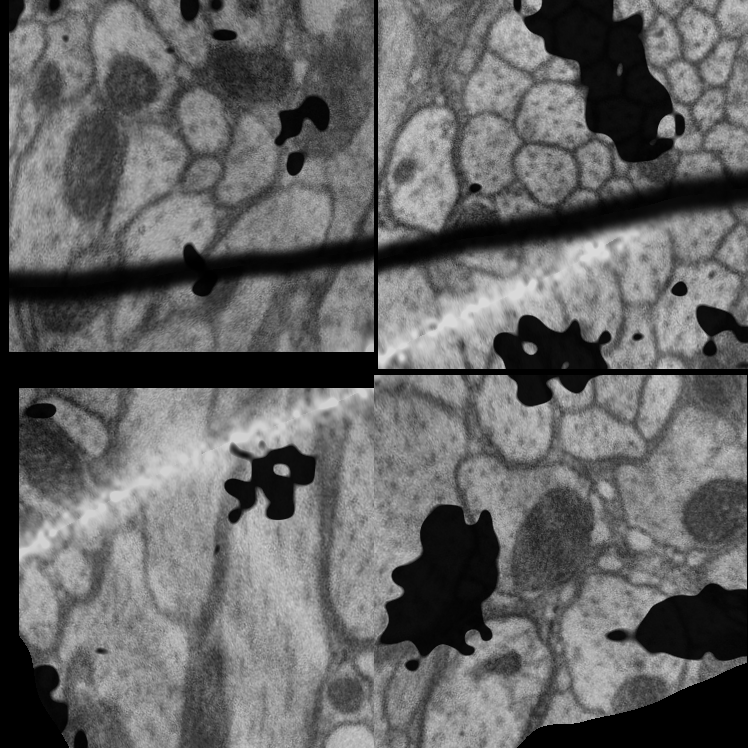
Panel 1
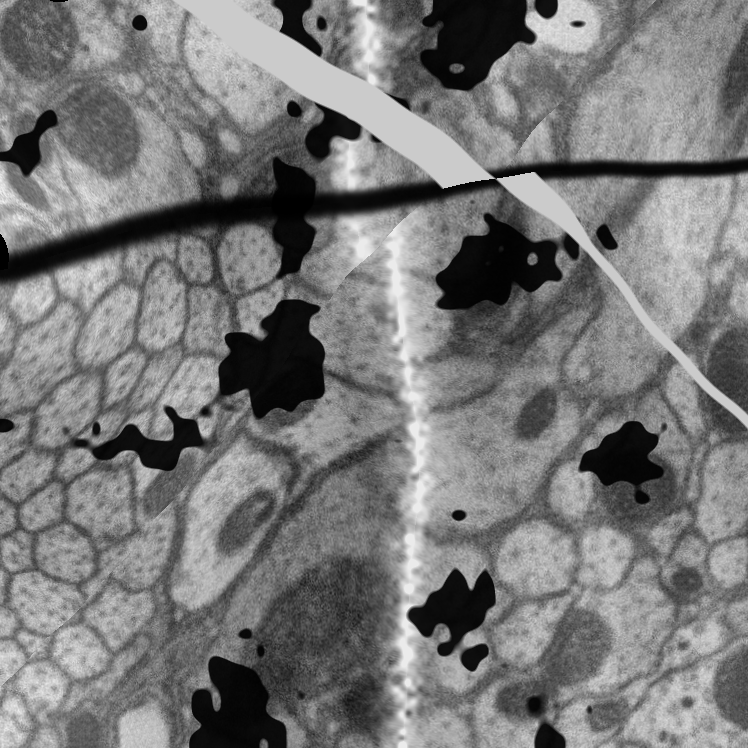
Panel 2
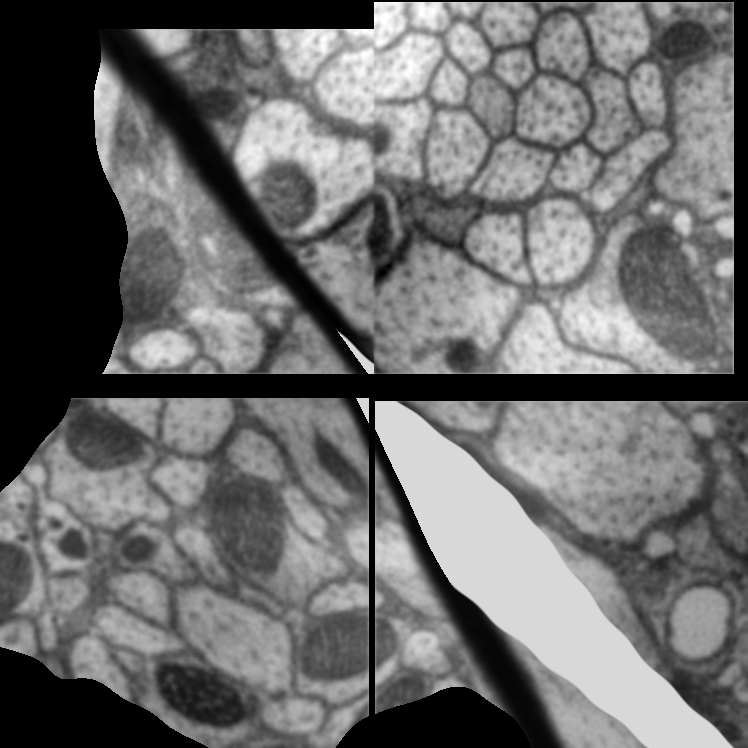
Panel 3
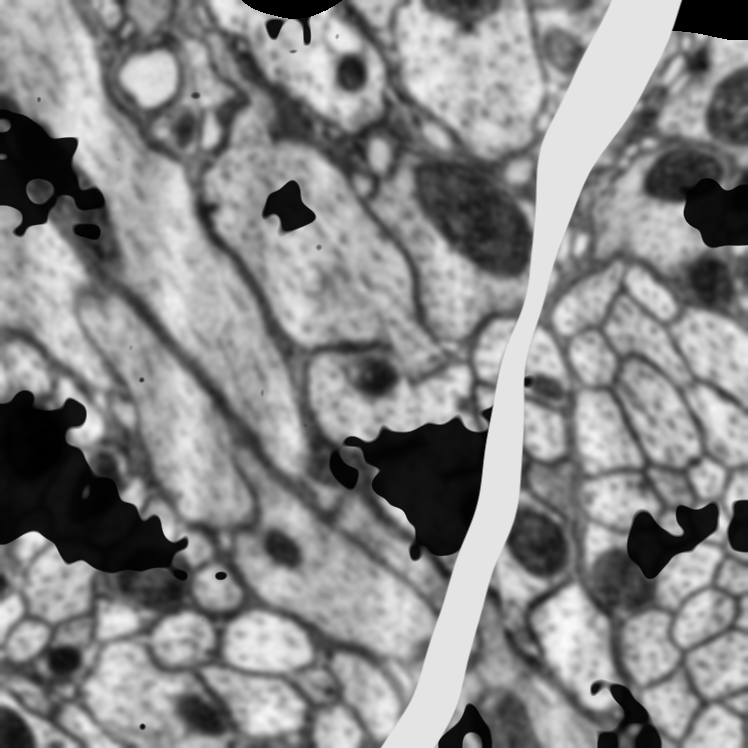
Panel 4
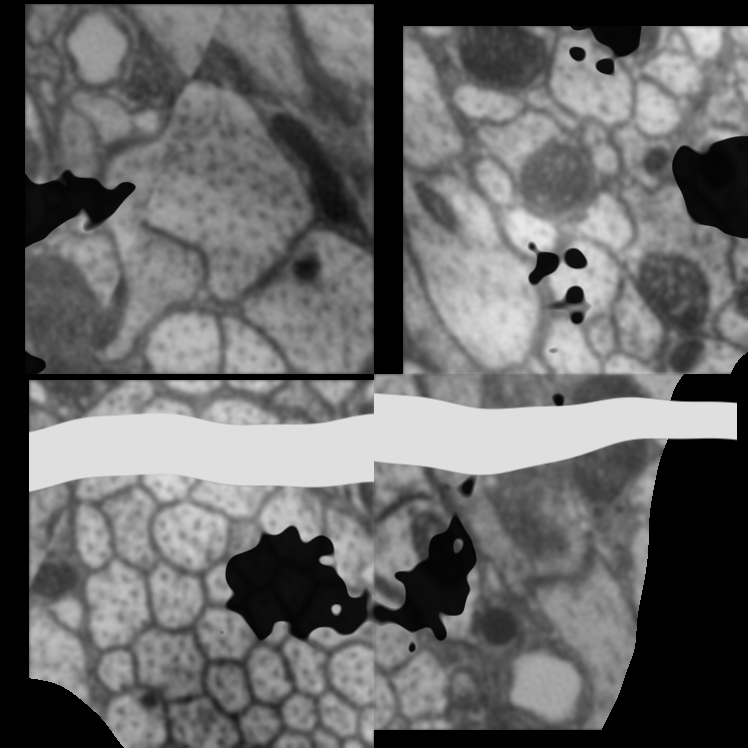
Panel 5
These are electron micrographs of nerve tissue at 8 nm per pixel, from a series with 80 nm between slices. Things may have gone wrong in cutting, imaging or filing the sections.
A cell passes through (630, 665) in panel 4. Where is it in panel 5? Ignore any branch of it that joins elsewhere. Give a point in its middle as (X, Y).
(385, 634)

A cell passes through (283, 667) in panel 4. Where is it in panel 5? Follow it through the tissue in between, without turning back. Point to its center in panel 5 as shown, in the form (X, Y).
(584, 281)

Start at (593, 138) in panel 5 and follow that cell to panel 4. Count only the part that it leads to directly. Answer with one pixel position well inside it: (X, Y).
(115, 624)

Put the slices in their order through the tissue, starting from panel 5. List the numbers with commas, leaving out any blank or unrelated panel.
5, 3, 2, 1, 4

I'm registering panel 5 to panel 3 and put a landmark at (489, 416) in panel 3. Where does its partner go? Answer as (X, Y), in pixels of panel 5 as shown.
(305, 235)

